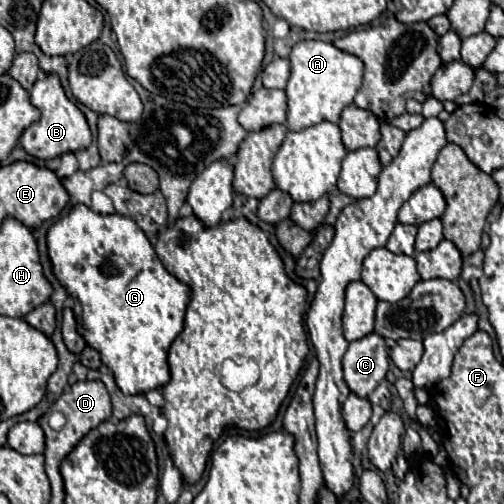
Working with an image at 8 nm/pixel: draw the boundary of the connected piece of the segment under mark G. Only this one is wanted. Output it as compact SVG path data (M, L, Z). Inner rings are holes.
M74 205L68 215L58 219L48 231L48 255L54 265L54 275L66 287L74 301L74 317L80 335L90 347L102 355L102 363L114 373L116 385L124 395L138 395L152 389L162 389L170 381L168 371L168 347L180 335L184 325L184 313L190 301L190 287L170 275L154 253L150 241L142 229L124 215L98 215L86 205ZM104 261L120 265L116 277L104 277L100 269Z

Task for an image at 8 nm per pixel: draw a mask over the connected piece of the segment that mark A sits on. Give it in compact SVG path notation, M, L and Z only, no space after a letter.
M300 41L292 47L288 57L292 61L292 75L286 85L288 95L288 129L300 131L322 121L340 121L340 113L354 101L364 77L364 63L352 55L336 49L324 41Z

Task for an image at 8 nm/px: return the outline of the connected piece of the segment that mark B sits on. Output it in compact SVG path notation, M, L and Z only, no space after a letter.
M48 73L48 75L42 75L32 91L30 91L30 101L32 105L36 105L40 109L40 119L34 121L24 133L22 133L22 139L20 139L20 145L32 155L32 157L38 157L38 159L54 159L62 153L68 153L68 151L80 151L80 149L86 149L90 143L92 143L92 133L90 133L90 127L88 127L88 121L84 117L84 113L66 97L64 89L62 89L62 83L60 83L60 77L56 77L56 73Z

